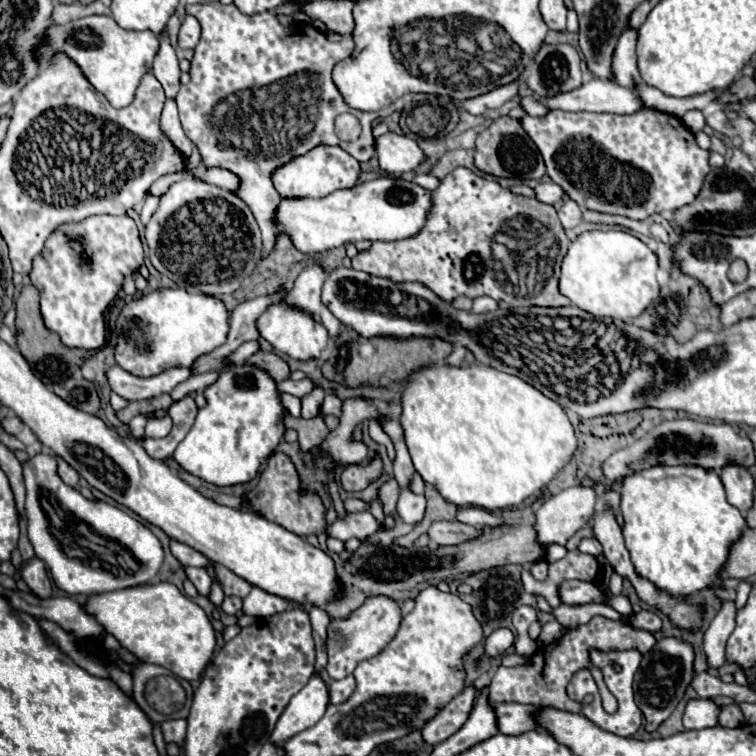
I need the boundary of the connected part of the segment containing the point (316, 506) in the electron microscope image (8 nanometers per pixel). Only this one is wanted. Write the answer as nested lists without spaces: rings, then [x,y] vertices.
[[[282,452],[272,454],[272,462],[268,462],[266,470],[260,476],[258,486],[248,494],[254,510],[264,518],[280,524],[282,528],[306,536],[306,534],[320,534],[326,532],[326,518],[324,518],[324,504],[316,494],[306,494],[300,488],[300,478],[296,474],[294,464]]]

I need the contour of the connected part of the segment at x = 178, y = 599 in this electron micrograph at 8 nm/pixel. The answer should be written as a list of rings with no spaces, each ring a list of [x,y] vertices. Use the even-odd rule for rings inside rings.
[[[172,582],[94,594],[88,598],[84,608],[92,608],[92,612],[96,612],[96,620],[104,624],[106,632],[116,636],[124,648],[136,652],[140,660],[164,666],[174,676],[188,682],[200,678],[216,648],[216,634],[206,612],[184,596]]]

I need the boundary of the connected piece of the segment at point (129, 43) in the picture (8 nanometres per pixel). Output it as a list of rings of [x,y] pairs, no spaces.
[[[86,16],[64,26],[54,24],[48,30],[44,44],[38,48],[38,56],[42,60],[48,60],[54,50],[68,52],[68,56],[76,60],[92,86],[102,92],[114,108],[124,108],[132,104],[142,76],[152,70],[152,60],[158,54],[158,48],[160,40],[150,30],[124,30],[110,16]]]

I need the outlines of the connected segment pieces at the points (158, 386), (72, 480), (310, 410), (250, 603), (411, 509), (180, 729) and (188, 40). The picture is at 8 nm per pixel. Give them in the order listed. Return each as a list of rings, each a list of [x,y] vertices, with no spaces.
[[[112,366],[108,370],[110,388],[126,400],[144,400],[152,396],[160,396],[164,392],[172,392],[172,388],[194,374],[192,368],[170,368],[158,376],[138,378],[130,372],[124,372],[120,366]]]
[[[58,458],[58,472],[60,472],[60,478],[62,478],[68,486],[78,488],[78,480],[80,480],[78,472],[76,472],[72,466],[68,466],[68,462],[64,462],[62,458]]]
[[[316,388],[312,394],[304,396],[302,398],[302,412],[300,412],[300,416],[302,418],[314,418],[318,414],[318,408],[320,408],[322,400],[324,400],[324,390],[320,390],[320,388]]]
[[[252,586],[250,594],[244,598],[244,612],[258,616],[258,618],[268,618],[272,614],[288,610],[290,602],[286,598],[280,598],[276,594],[268,594],[262,588]]]
[[[402,490],[400,498],[398,498],[398,504],[396,504],[396,510],[392,512],[392,516],[404,520],[406,524],[416,524],[424,516],[424,508],[426,508],[426,498],[424,496]]]
[[[166,720],[162,726],[162,736],[164,742],[174,742],[178,746],[184,746],[184,736],[186,736],[186,720]]]
[[[186,16],[184,24],[180,28],[180,36],[178,36],[178,44],[182,48],[194,48],[200,40],[200,24],[194,16]]]

